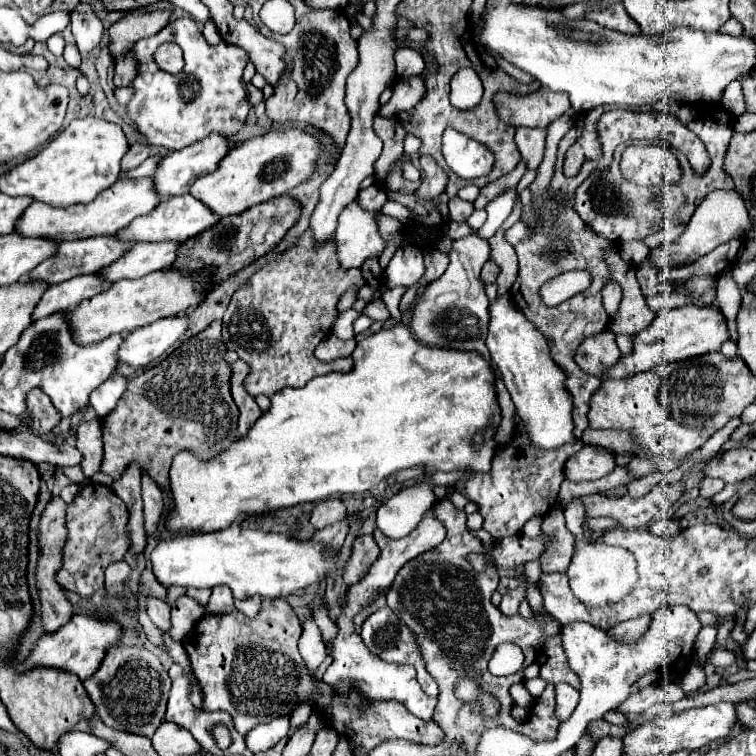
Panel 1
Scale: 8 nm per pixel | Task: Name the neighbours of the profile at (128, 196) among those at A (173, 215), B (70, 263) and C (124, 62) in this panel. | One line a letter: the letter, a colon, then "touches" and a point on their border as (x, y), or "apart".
A: touches (137, 217)
B: touches (86, 238)
C: apart

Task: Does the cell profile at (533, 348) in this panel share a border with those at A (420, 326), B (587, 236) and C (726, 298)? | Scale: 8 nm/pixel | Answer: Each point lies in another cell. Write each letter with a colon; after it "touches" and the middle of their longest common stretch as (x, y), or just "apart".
A: touches (487, 329)
B: touches (552, 359)
C: apart

